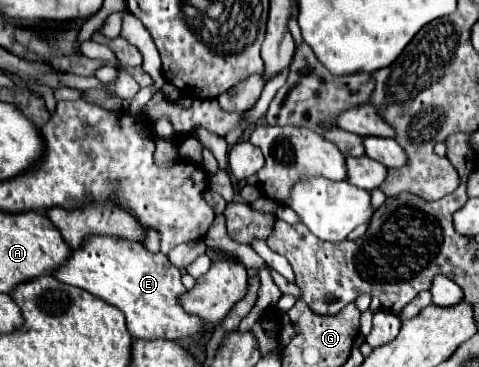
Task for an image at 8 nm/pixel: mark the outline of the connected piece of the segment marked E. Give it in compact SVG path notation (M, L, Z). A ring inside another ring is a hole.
M90 234L90 238L86 238L78 250L72 250L70 258L52 272L52 276L122 310L132 338L184 340L202 332L200 318L190 316L178 304L178 294L186 292L180 282L180 270L168 256L162 252L154 254L144 246L138 246L138 242L122 242L122 238Z

